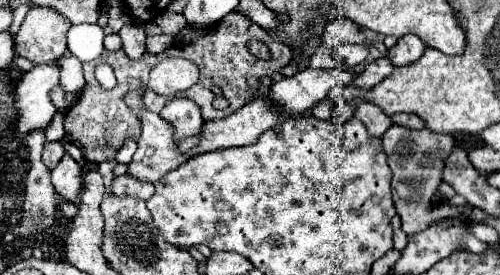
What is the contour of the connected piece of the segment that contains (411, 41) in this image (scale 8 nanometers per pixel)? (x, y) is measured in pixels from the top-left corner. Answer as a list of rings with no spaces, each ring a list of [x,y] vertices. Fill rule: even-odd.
[[[402,37],[398,43],[388,51],[388,59],[394,67],[404,67],[408,63],[414,63],[422,57],[426,45],[420,41],[420,37]]]

